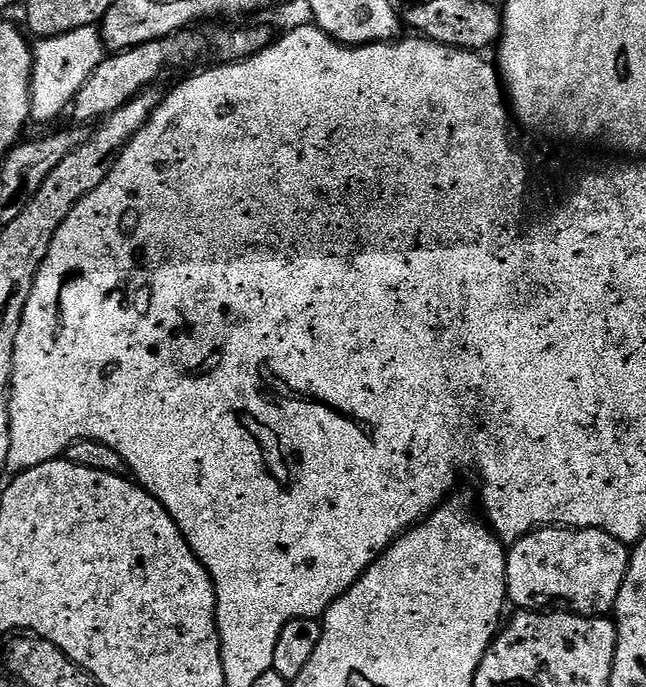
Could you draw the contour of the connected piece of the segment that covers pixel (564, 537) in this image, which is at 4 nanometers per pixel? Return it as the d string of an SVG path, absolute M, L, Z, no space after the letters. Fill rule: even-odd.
M541 526L535 532L527 532L521 540L516 540L507 549L506 582L508 583L508 600L516 603L520 610L571 610L579 616L608 616L615 609L618 602L618 590L622 590L622 582L626 578L629 545L623 544L618 538L606 534L603 528L565 528L563 526Z

